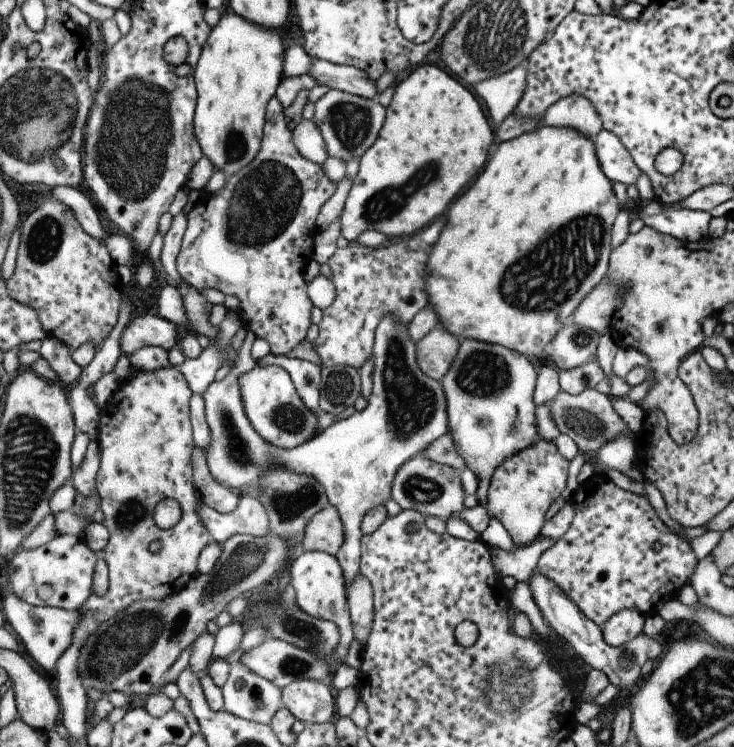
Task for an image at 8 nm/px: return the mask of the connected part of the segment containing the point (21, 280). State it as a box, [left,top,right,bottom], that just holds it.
[9,198,125,352]

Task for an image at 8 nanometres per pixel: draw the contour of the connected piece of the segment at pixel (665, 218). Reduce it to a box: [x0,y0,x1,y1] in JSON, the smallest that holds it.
[647,210,711,242]

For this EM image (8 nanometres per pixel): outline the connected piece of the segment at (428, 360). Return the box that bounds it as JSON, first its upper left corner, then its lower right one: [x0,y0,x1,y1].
[415,326,461,382]

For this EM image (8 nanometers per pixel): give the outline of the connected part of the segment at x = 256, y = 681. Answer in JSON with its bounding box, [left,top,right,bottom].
[223,666,285,726]

